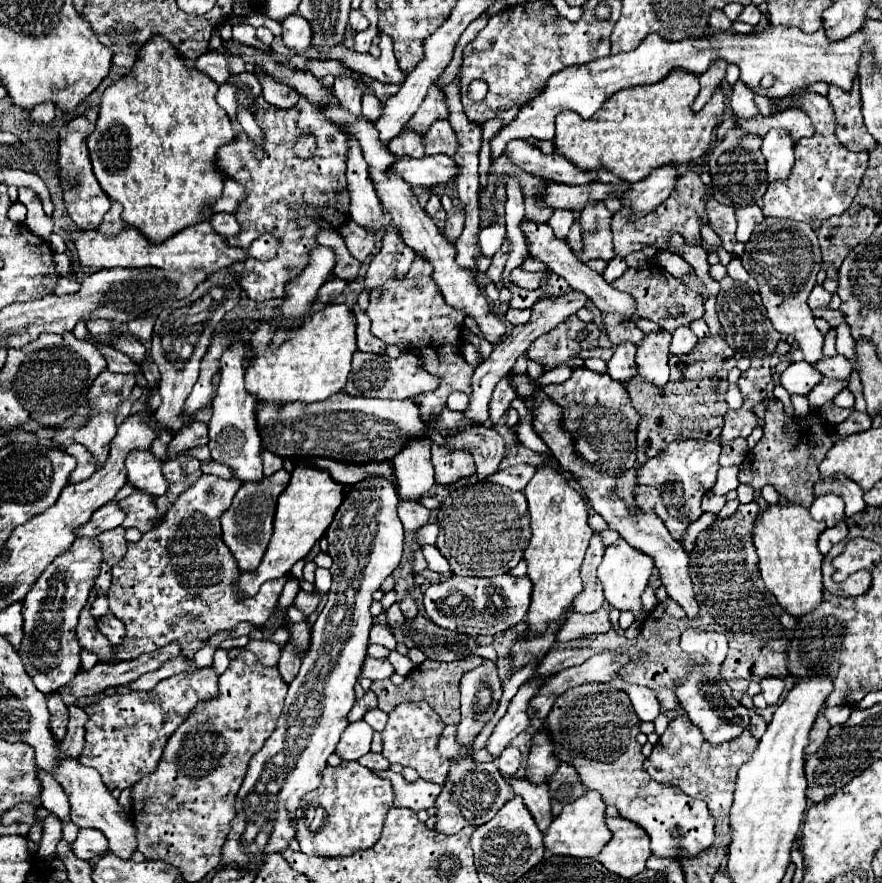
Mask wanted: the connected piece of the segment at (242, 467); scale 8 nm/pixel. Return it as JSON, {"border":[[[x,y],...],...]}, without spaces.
{"border":[[[237,337],[231,343],[231,347],[227,347],[227,351],[221,355],[221,383],[213,399],[213,417],[209,423],[209,449],[215,461],[229,463],[239,481],[259,481],[263,477],[263,465],[259,457],[261,439],[255,421],[257,399],[243,387],[245,357],[245,343],[241,337]]]}

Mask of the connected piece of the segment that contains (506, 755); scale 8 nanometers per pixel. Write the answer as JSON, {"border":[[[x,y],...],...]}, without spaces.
{"border":[[[509,745],[509,747],[503,751],[503,755],[497,759],[497,763],[499,763],[501,775],[505,775],[505,777],[511,777],[511,775],[515,775],[519,769],[525,767],[521,751],[519,751],[517,747],[513,747],[513,745]]]}

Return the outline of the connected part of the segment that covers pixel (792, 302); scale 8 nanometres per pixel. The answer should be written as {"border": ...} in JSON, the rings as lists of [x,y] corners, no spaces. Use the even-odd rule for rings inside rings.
{"border":[[[765,217],[751,233],[743,251],[743,267],[759,283],[759,295],[767,309],[767,317],[773,327],[783,335],[793,335],[807,363],[817,363],[823,349],[823,335],[815,327],[813,313],[807,305],[807,295],[815,285],[815,277],[821,269],[821,249],[815,231],[807,223],[793,219]]]}

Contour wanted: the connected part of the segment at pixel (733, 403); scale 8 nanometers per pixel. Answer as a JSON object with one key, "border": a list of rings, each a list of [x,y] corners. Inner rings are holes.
{"border":[[[731,383],[731,385],[729,385],[725,399],[727,399],[727,403],[729,403],[729,407],[731,407],[731,409],[739,409],[739,407],[741,407],[743,397],[741,397],[741,391],[739,391],[737,383]]]}

